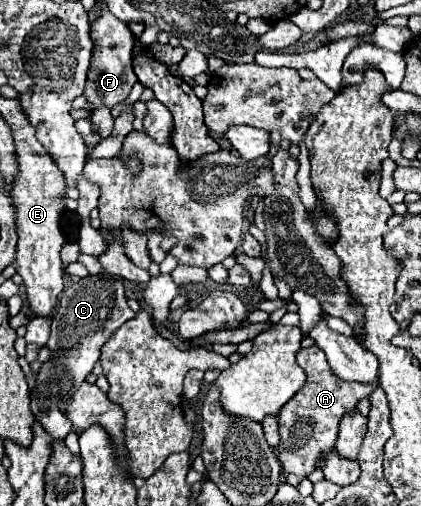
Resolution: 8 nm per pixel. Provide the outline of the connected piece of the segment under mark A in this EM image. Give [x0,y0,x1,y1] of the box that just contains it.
[278,346,378,486]

